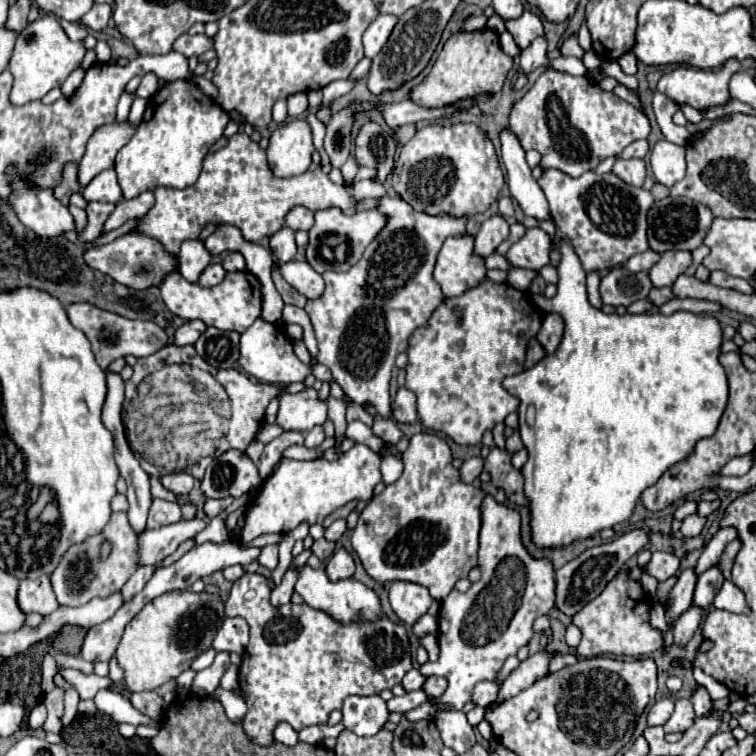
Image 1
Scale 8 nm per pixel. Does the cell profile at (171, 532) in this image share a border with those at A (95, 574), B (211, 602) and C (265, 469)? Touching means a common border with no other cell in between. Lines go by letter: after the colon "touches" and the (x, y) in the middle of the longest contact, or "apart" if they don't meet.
A: touches (137, 550)
B: apart
C: apart

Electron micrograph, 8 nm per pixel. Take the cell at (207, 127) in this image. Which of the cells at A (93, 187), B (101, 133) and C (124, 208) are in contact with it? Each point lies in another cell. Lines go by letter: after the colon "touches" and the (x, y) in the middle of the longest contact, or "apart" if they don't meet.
A: touches (118, 183)
B: touches (123, 145)
C: touches (137, 195)

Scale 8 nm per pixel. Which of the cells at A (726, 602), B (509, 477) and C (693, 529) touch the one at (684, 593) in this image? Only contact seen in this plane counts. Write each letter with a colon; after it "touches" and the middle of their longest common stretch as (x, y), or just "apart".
A: apart
B: apart
C: apart

